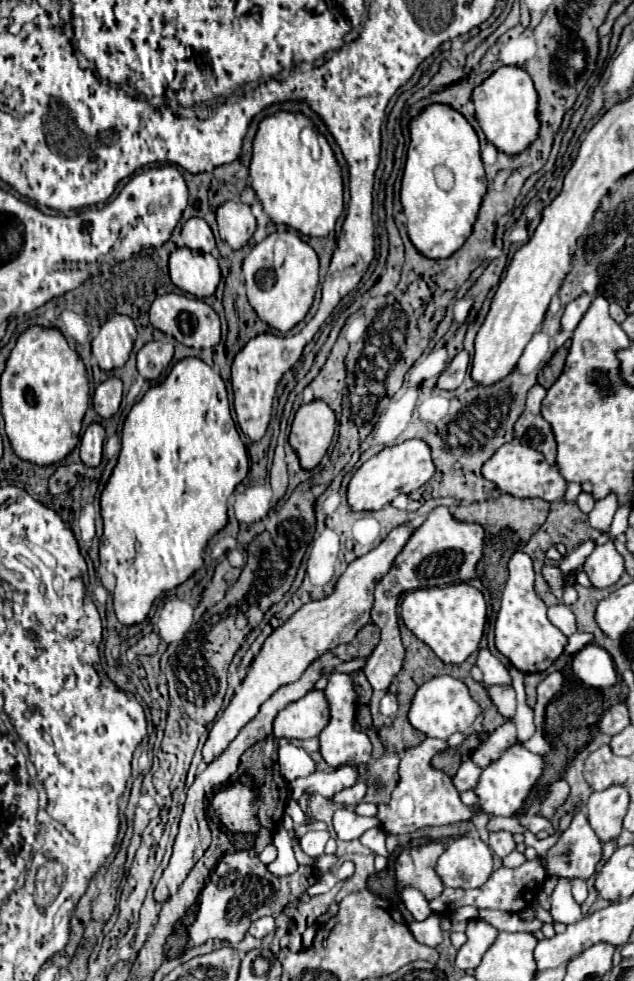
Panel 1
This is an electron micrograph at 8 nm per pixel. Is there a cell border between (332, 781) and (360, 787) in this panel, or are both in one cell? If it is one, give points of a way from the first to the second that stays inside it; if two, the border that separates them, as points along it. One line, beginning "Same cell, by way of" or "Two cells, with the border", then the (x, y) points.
Two cells, with the border (334, 801), (336, 793), (340, 793), (340, 791), (343, 791), (344, 789), (349, 789), (350, 787), (353, 787), (359, 781), (359, 778), (361, 776)

